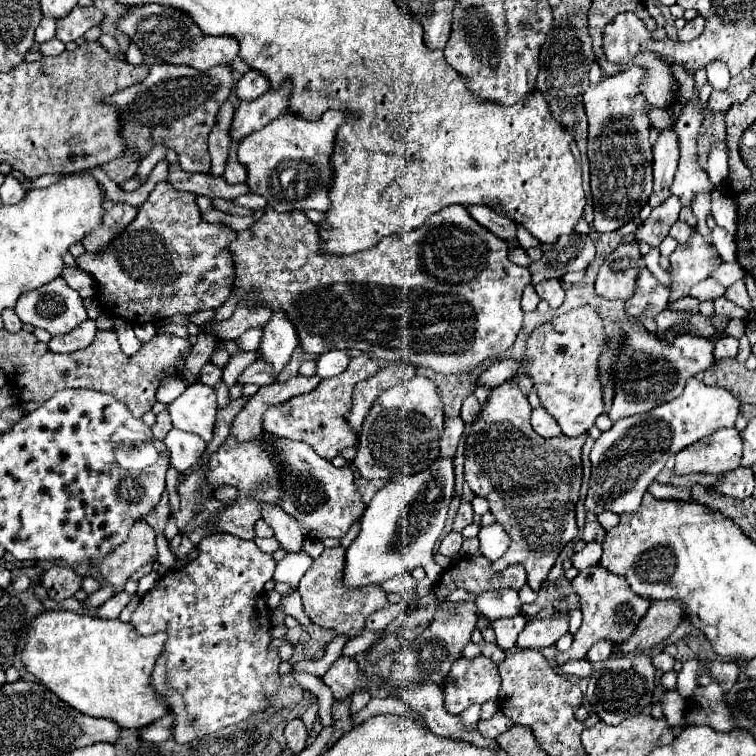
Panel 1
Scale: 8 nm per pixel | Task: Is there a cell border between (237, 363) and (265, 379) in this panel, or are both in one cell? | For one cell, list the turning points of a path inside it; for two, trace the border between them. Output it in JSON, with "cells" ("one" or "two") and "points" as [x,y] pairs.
{"cells":"two","points":[[236,383],[239,375],[260,358]]}

